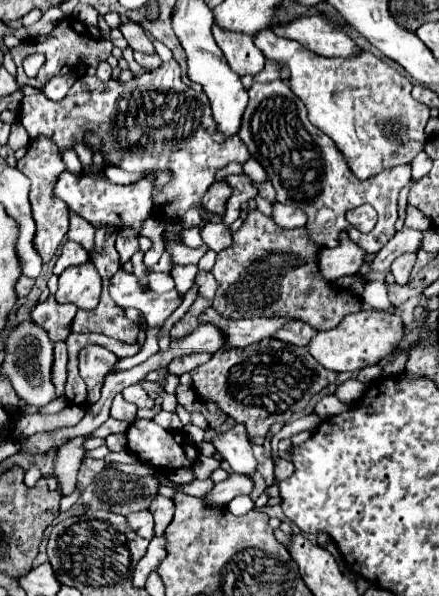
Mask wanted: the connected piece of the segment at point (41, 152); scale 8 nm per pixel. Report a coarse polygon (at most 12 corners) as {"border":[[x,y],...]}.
{"border":[[47,137],[29,143],[17,169],[31,179],[33,247],[49,263],[69,231],[53,195],[65,171]]}

